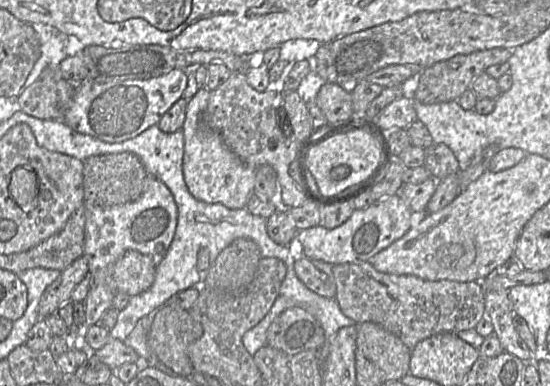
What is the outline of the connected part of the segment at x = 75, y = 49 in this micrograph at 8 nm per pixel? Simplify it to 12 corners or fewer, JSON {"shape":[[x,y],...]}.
{"shape":[[30,23],[40,43],[21,92],[46,68],[58,68],[86,46],[74,35],[44,23]]}

